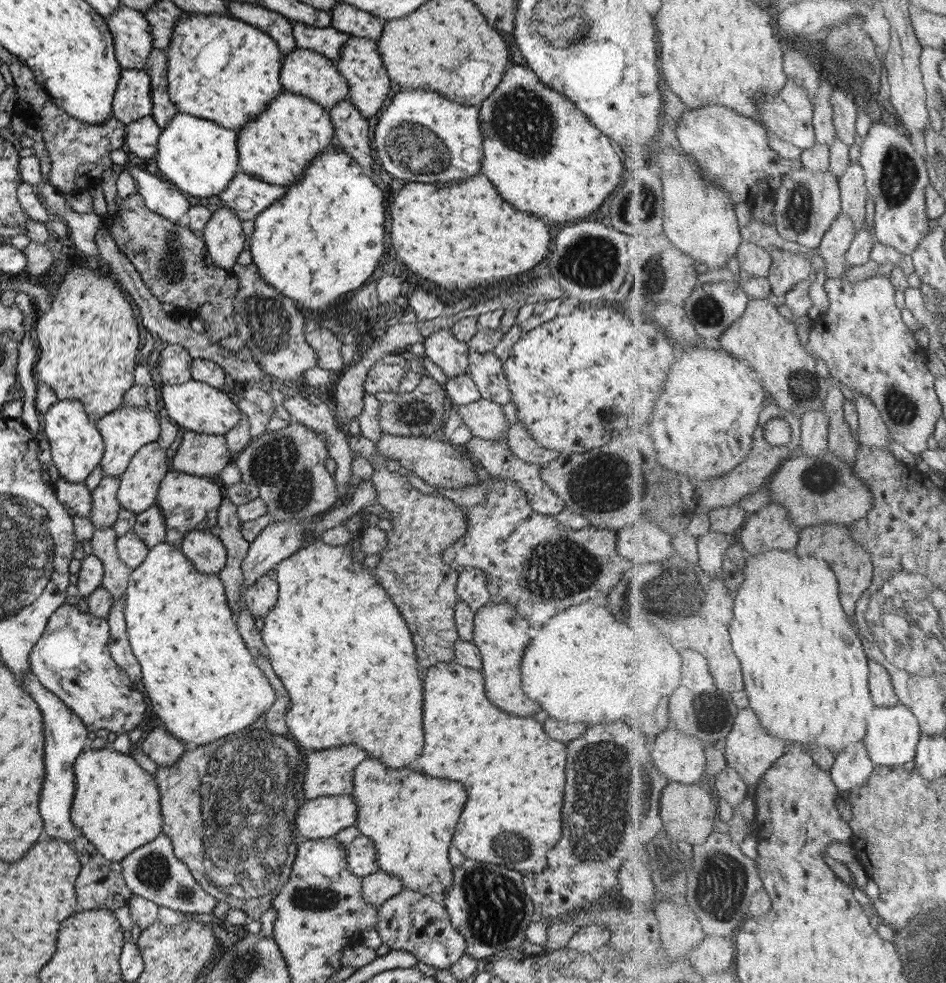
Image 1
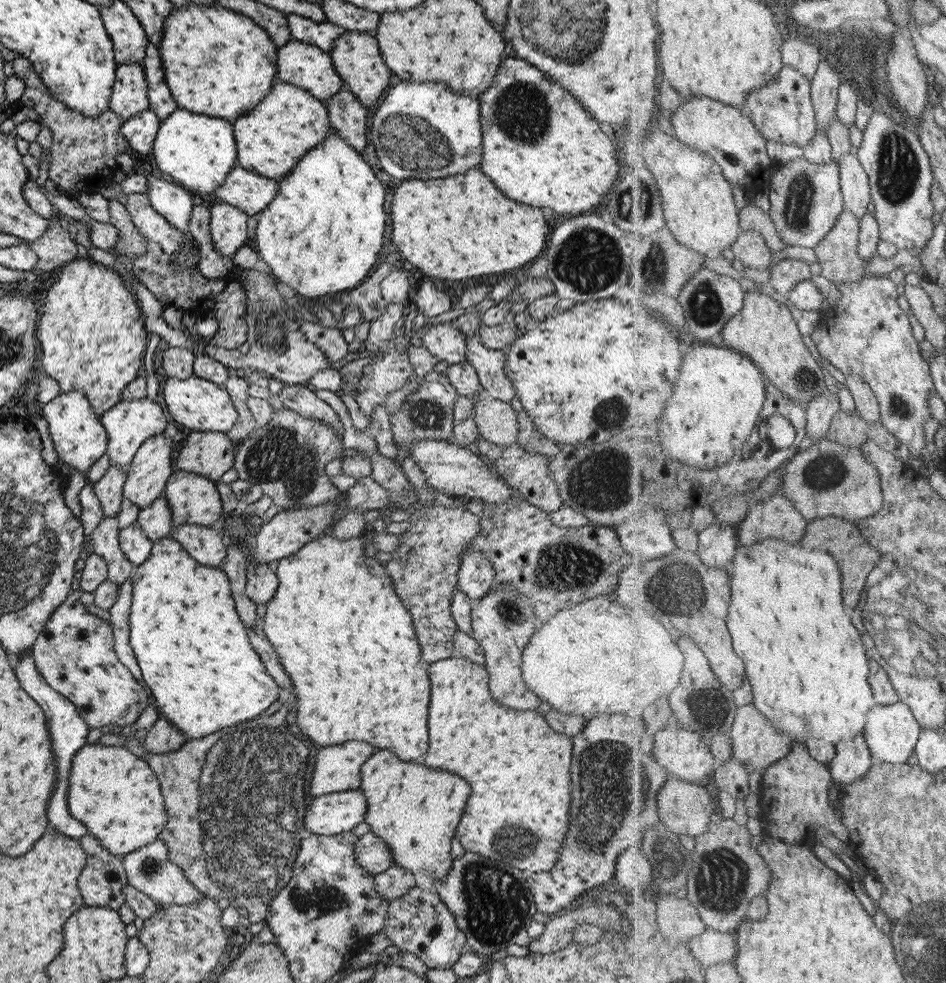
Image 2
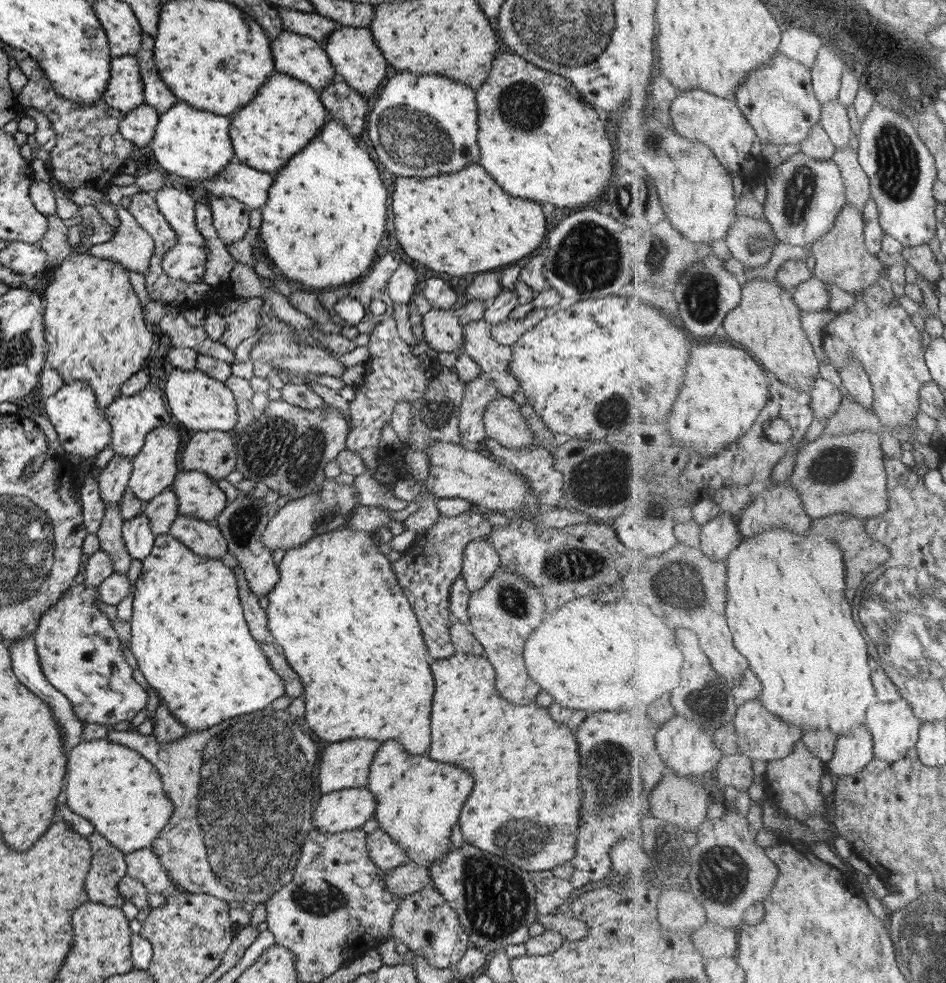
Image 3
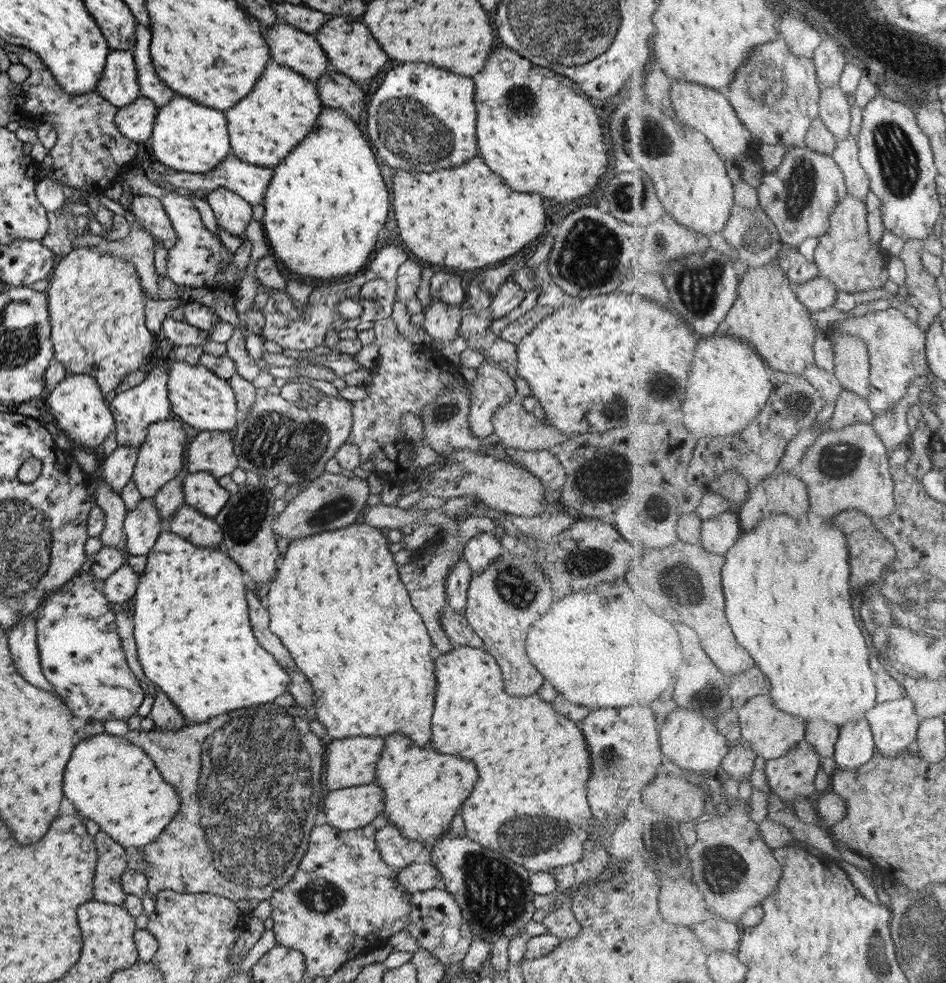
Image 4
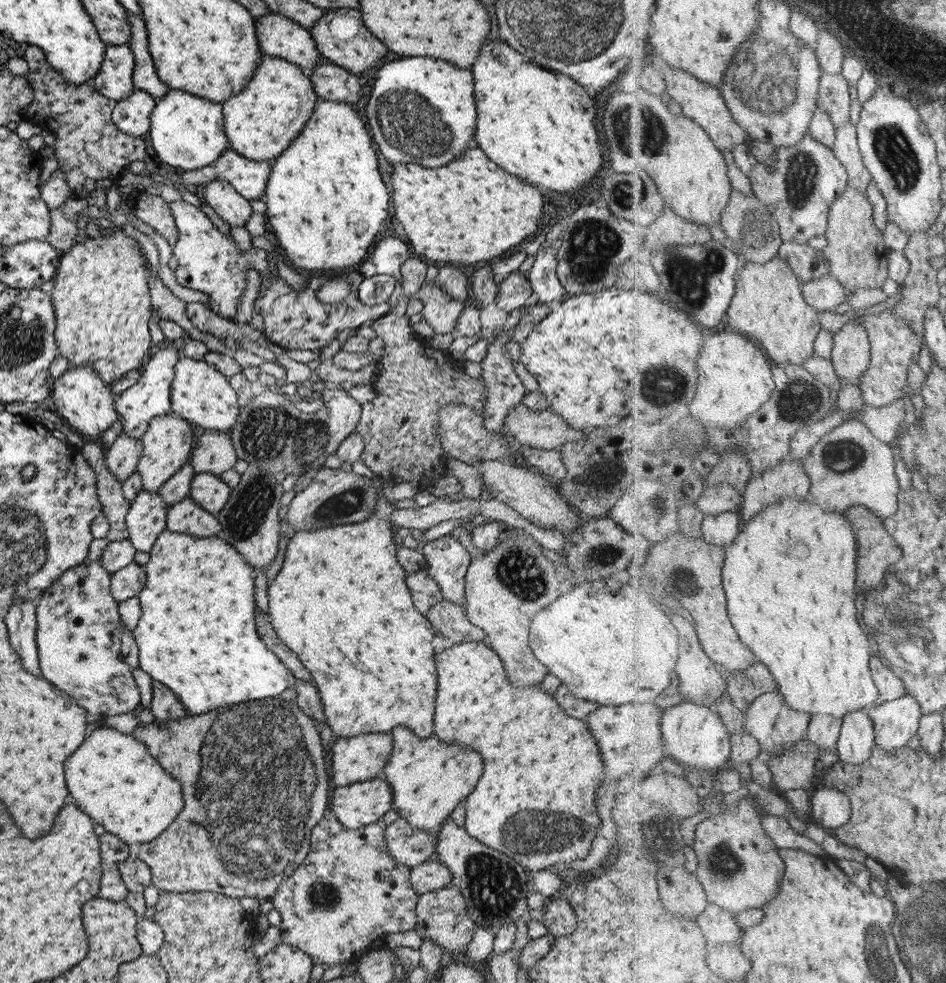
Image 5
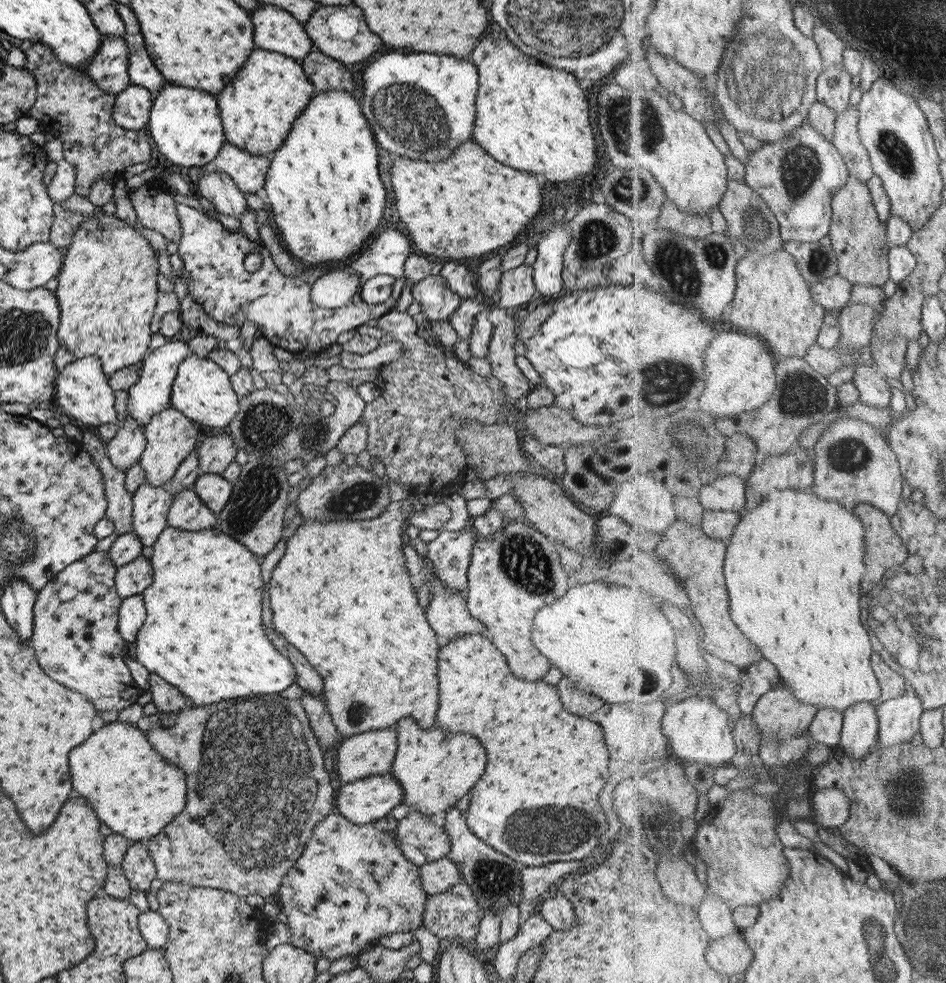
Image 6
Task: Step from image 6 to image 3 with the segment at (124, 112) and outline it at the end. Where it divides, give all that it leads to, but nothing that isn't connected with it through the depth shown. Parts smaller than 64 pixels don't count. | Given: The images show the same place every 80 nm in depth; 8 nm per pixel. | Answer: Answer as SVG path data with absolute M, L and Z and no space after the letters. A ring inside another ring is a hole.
M139 103L139 106L122 113L118 122L119 134L138 147L144 147L152 139L158 115L152 106Z

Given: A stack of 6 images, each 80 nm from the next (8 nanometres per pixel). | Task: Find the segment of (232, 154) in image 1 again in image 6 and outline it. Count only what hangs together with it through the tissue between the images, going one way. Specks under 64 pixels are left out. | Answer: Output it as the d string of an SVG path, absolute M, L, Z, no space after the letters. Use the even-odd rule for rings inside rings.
M164 81L155 92L146 124L157 150L171 163L198 170L215 158L225 142L216 97L211 93Z

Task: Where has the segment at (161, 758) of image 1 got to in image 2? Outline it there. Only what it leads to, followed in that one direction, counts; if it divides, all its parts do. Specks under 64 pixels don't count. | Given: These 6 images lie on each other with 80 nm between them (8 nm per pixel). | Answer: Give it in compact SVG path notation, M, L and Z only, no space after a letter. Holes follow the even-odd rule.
M159 715L147 729L143 746L147 751L161 754L178 749L186 740L186 736L179 729L176 729L163 715Z

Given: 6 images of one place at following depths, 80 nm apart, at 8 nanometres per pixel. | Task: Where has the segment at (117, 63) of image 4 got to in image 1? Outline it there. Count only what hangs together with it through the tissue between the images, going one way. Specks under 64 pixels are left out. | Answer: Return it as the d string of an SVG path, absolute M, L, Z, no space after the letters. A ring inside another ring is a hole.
M121 69L112 96L111 116L124 125L151 114L150 78L144 69Z

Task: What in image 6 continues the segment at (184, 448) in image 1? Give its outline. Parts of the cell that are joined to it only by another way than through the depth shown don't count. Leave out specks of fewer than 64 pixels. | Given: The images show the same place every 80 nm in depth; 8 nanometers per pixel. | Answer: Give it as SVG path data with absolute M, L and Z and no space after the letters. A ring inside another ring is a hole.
M224 431L214 432L197 448L199 474L220 475L236 454L234 442Z

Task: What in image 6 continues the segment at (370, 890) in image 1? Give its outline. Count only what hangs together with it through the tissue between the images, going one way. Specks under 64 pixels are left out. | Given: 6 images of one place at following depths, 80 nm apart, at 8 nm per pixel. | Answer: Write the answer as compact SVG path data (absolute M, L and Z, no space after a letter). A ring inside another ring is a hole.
M442 857L417 868L417 876L419 888L429 896L450 890L460 882L461 873L457 872L455 862L449 862L447 858Z

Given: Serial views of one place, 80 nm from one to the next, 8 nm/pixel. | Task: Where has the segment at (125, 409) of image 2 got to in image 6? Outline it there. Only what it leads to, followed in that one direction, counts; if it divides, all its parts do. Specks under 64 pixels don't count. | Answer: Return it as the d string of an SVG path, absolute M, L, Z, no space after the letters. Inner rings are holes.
M183 336L167 340L165 344L153 349L141 360L137 367L139 378L133 386L127 389L127 416L143 428L155 414L171 407L170 387L176 376L178 364L189 355L190 348Z

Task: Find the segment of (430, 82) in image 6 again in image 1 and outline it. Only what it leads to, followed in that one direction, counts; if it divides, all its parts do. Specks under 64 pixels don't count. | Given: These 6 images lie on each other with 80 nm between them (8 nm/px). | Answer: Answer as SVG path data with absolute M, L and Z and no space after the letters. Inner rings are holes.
M400 89L389 98L386 109L375 124L373 144L379 164L391 177L404 182L421 184L443 184L455 180L465 180L479 173L483 158L482 136L479 130L478 108L449 100L445 95L427 90Z

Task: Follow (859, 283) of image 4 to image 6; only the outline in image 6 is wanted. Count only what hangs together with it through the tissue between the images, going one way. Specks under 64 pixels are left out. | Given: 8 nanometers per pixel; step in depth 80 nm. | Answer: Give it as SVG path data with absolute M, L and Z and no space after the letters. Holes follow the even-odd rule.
M850 177L832 200L831 245L840 260L838 274L850 283L882 287L890 279L888 223L880 219L868 183Z

